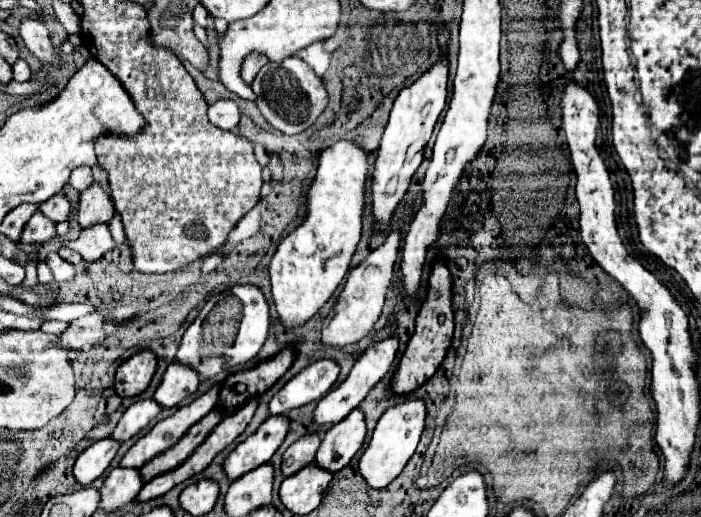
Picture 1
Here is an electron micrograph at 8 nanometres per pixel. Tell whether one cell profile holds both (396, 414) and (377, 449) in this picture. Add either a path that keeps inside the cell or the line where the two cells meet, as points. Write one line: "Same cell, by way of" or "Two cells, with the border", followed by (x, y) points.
Same cell, by way of (394, 434)

